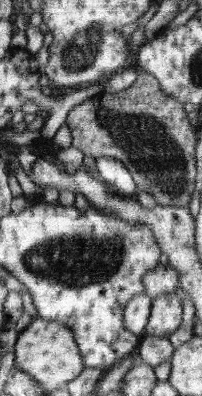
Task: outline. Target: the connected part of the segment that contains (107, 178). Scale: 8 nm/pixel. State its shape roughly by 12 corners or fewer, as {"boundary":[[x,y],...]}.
{"boundary":[[99,157],[96,177],[131,197],[135,182],[123,162]]}

